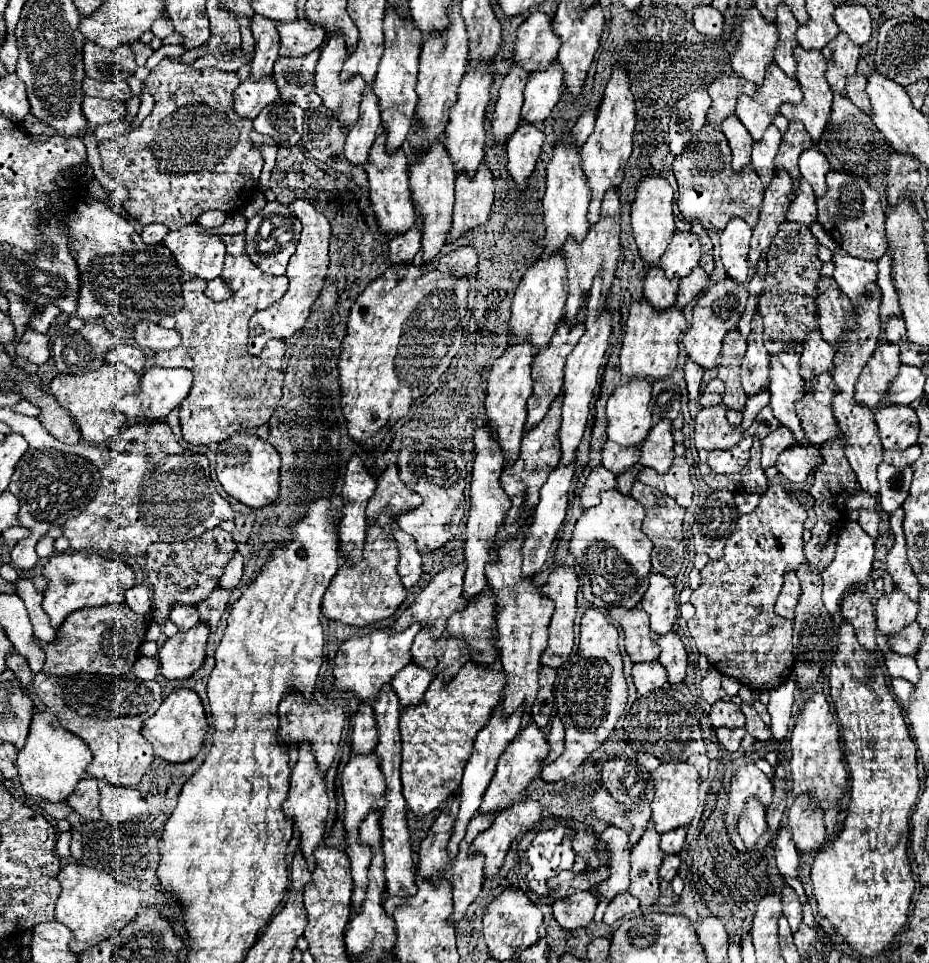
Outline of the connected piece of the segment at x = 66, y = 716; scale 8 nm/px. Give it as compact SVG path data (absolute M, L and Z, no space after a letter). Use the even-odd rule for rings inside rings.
M39 672L33 678L33 688L45 708L59 718L61 726L89 744L93 752L93 762L87 766L89 776L113 786L133 788L141 782L147 770L137 768L141 768L141 764L149 760L149 754L153 754L153 746L149 746L149 742L141 736L141 726L163 702L163 690L155 680L145 682L133 674L75 674L57 678Z

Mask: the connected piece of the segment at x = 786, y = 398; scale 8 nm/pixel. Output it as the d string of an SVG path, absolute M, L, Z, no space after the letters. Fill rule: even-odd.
M795 348L781 350L781 354L769 356L771 364L771 408L775 418L787 426L793 434L799 446L812 445L820 449L821 445L813 444L803 436L803 428L799 424L799 418L795 414L795 402L801 398L801 386L803 380L799 376L799 352Z

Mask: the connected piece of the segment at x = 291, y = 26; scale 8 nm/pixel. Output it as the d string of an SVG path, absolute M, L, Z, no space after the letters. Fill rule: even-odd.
M305 18L277 24L277 32L281 36L281 56L301 56L305 52L321 48L321 42L325 38L325 32Z

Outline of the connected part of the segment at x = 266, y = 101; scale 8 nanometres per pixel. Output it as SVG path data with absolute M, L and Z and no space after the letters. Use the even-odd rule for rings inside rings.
M271 76L259 82L245 80L233 92L233 108L237 110L237 114L241 114L241 118L253 120L257 118L261 108L273 104L277 98L279 98L279 90Z

